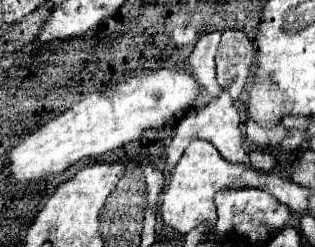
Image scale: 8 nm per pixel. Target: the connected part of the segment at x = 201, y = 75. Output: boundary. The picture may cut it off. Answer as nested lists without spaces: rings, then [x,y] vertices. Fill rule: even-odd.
[[[222,32],[204,34],[196,42],[194,52],[190,54],[192,74],[196,76],[198,84],[204,86],[212,96],[218,96],[222,92],[222,86],[216,80],[216,68],[214,68],[214,56],[216,56],[216,48],[218,48],[220,36],[222,36]]]

